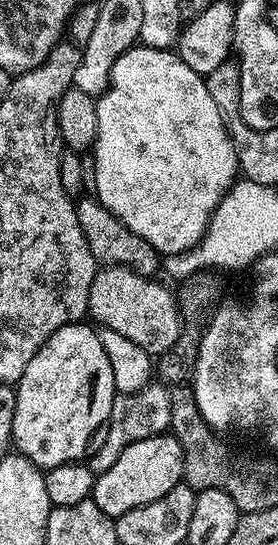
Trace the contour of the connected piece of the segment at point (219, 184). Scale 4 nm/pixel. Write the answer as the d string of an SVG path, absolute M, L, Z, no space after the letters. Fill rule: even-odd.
M135 45L130 47L112 65L110 74L110 86L107 87L104 94L97 96L98 108L96 109L96 121L98 122L98 136L92 148L92 158L96 165L96 183L92 186L93 194L98 202L114 214L136 237L144 237L148 245L152 245L159 253L159 256L169 257L172 255L181 255L183 251L191 251L202 239L206 231L206 226L210 223L212 213L218 208L218 203L225 197L227 191L234 186L238 171L238 155L234 152L234 143L230 140L230 135L226 132L228 121L220 113L216 101L212 101L212 93L208 93L206 80L203 76L197 75L173 50L161 51Z

